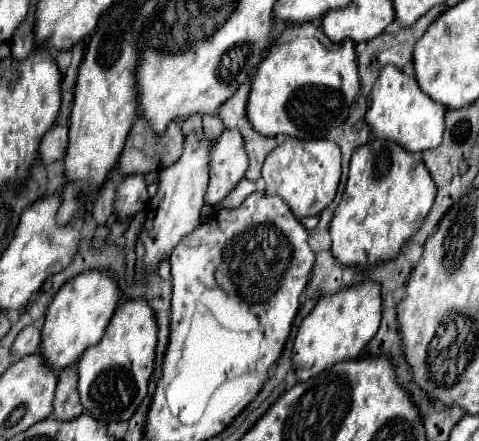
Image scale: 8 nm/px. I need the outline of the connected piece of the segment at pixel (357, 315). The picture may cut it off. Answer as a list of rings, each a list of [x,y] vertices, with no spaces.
[[[363,282],[357,286],[341,288],[335,294],[319,298],[315,308],[303,318],[297,336],[295,336],[295,346],[293,346],[293,368],[297,370],[297,376],[301,382],[309,380],[311,376],[323,372],[325,368],[341,362],[341,360],[351,360],[361,354],[361,350],[367,346],[367,342],[375,336],[377,328],[381,322],[381,286],[377,282]]]

